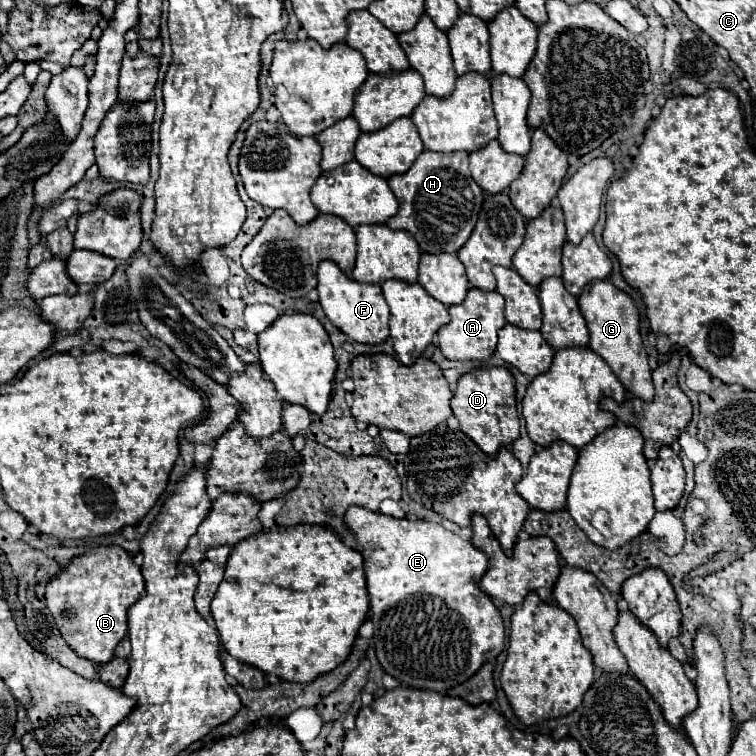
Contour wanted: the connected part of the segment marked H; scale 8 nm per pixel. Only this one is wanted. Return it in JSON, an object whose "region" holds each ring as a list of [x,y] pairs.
{"region":[[[424,150],[410,170],[390,176],[388,184],[400,202],[398,214],[386,222],[392,230],[408,230],[422,252],[458,252],[464,246],[484,200],[484,190],[470,174],[468,152],[438,154]]]}

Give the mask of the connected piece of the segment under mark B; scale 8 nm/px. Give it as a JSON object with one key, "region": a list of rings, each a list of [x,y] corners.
{"region":[[[96,546],[60,568],[46,584],[44,598],[66,644],[82,658],[106,664],[112,660],[116,644],[126,636],[126,612],[142,592],[144,578],[132,556],[120,546]]]}

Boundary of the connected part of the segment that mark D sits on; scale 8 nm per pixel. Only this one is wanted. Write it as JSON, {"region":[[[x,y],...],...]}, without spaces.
{"region":[[[504,366],[474,368],[460,376],[452,398],[452,412],[460,420],[460,430],[470,436],[486,454],[512,444],[520,436],[520,418],[514,398],[514,376]]]}

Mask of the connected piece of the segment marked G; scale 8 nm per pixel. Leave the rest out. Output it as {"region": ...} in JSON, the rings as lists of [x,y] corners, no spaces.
{"region":[[[608,278],[586,284],[582,290],[582,298],[578,296],[578,302],[582,314],[588,318],[590,330],[588,346],[610,364],[610,368],[620,378],[626,390],[630,390],[634,396],[642,400],[650,400],[654,396],[654,386],[650,378],[648,354],[640,338],[640,312],[636,302],[624,290],[616,288]]]}

